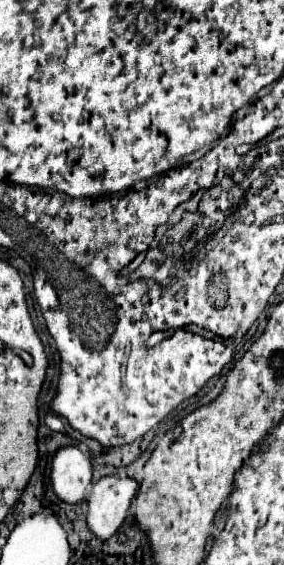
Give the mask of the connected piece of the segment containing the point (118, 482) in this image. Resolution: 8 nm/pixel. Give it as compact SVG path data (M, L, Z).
M104 476L90 486L88 528L96 538L108 540L122 526L138 484L130 478Z

